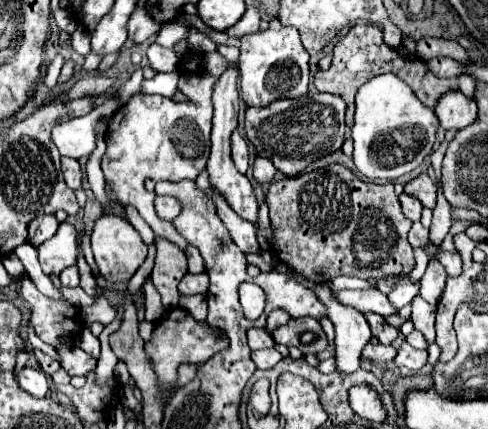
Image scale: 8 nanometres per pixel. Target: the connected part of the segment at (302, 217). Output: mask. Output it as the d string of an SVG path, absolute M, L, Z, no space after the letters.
M330 164L294 178L274 180L266 194L276 230L276 256L314 284L328 284L338 274L382 278L412 272L414 256L406 236L412 226L400 210L394 184L364 182L342 164Z

